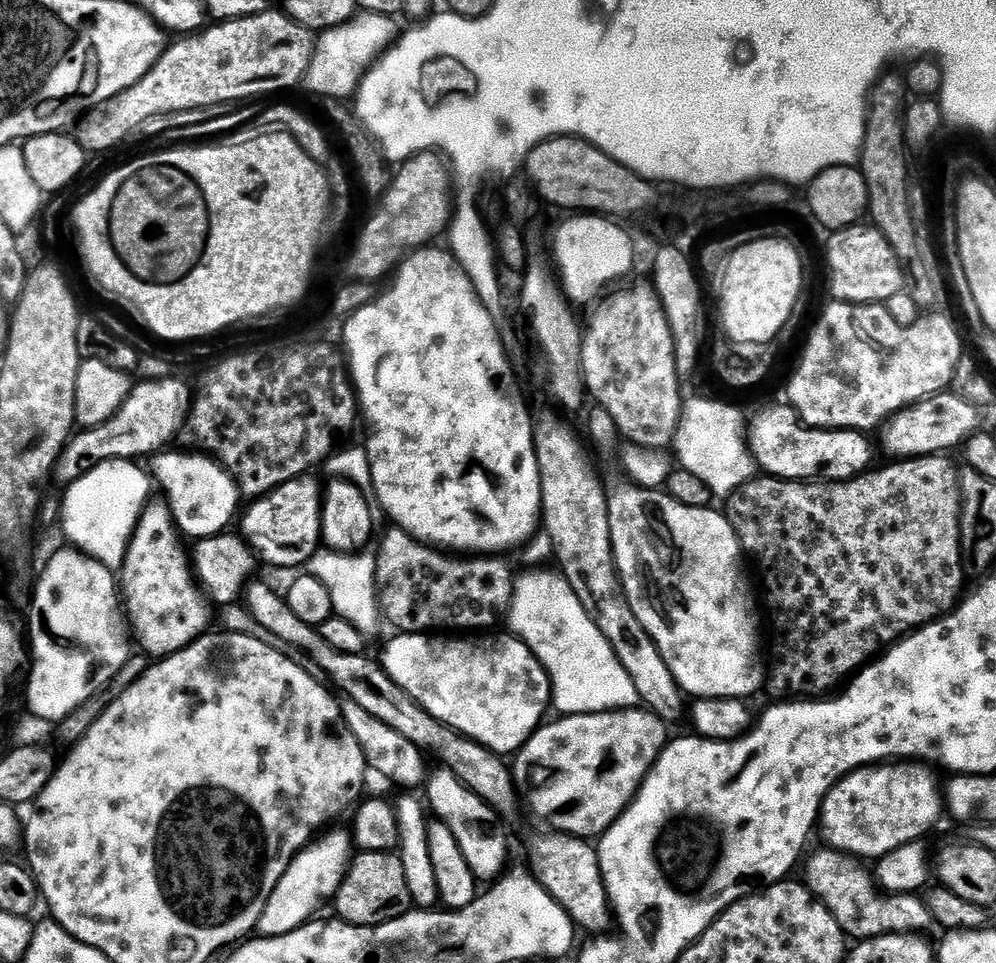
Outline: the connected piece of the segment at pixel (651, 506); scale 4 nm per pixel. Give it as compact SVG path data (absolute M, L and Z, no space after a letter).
M623 482L616 489L608 492L608 517L610 518L610 538L612 539L612 553L616 559L616 571L620 574L620 583L623 585L624 592L634 590L634 580L640 580L640 568L632 568L632 564L640 564L640 562L648 562L650 570L654 572L654 578L658 580L660 588L662 588L662 596L666 602L666 610L668 616L678 622L672 624L672 632L670 634L658 634L658 630L654 630L656 626L664 626L658 622L658 616L640 616L640 623L645 630L650 630L650 638L658 638L656 643L657 649L662 658L665 660L666 666L672 671L673 678L680 685L681 689L689 697L703 698L706 700L739 700L741 698L749 698L756 691L762 688L762 672L760 676L760 620L762 624L762 616L756 613L756 604L758 608L758 600L752 597L752 588L748 585L748 580L744 577L744 572L740 569L740 556L742 557L742 549L740 547L740 539L734 534L734 530L730 526L727 515L723 511L715 512L715 507L695 508L694 506L682 506L682 502L678 502L667 491L657 490L655 488L639 488L637 484L631 482Z

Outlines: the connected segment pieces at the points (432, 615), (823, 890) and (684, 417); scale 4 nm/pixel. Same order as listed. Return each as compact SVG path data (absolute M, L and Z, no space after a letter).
M395 526L389 527L389 532L385 534L384 541L380 544L380 549L376 550L374 552L375 558L376 558L376 597L380 599L380 610L383 616L383 619L385 621L388 620L390 623L393 624L394 627L396 627L396 630L399 630L401 633L404 634L440 634L443 633L445 630L452 630L448 628L468 628L464 630L488 630L491 628L488 628L491 626L492 623L495 622L495 620L503 621L505 617L508 615L508 608L512 604L512 585L514 583L514 571L512 572L512 568L510 565L507 564L507 559L501 558L499 555L496 554L480 554L477 555L475 558L457 558L455 555L452 554L443 554L441 551L435 550L434 548L430 547L427 544L421 544L420 541L416 540L414 537L410 535L409 532L403 532L402 529L397 528Z
M821 847L821 852L809 855L803 861L803 883L816 899L820 900L844 931L845 937L853 941L872 940L876 936L915 932L927 933L927 928L933 927L932 915L927 903L919 895L911 892L885 892L876 883L876 877L871 871L863 868L859 859L853 858L834 848Z
M696 396L693 400L685 399L681 403L675 448L674 456L679 467L690 470L690 474L695 474L700 481L706 482L716 498L731 496L758 472L752 452L748 449L746 416L734 405L723 404L720 400Z

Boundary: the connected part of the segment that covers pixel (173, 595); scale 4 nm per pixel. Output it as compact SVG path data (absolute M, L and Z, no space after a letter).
M164 498L155 500L145 504L144 512L141 513L140 521L137 522L132 534L132 540L128 543L124 561L118 569L118 591L122 597L127 623L134 633L135 643L136 640L140 643L139 651L149 658L163 658L182 651L186 646L193 644L199 636L209 631L209 601L198 587L194 568L190 563L189 549L188 552L184 549L185 541L172 518L167 500Z

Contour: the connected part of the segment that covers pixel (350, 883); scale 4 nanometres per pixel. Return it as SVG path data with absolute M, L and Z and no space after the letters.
M395 851L360 852L353 855L348 872L335 894L335 915L345 924L354 926L382 926L386 922L394 922L394 918L402 918L413 911L410 898L410 886L406 886L406 870L402 870L402 862Z

